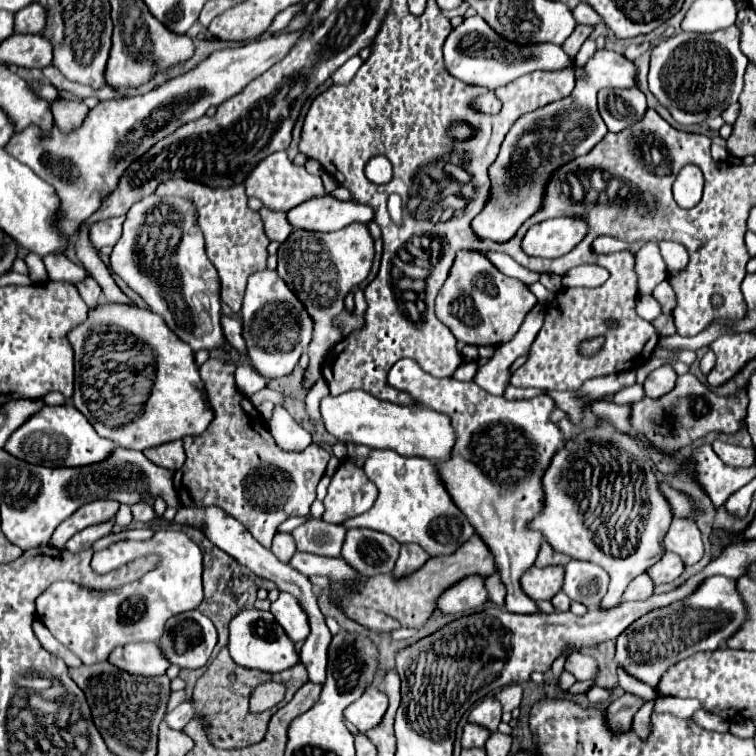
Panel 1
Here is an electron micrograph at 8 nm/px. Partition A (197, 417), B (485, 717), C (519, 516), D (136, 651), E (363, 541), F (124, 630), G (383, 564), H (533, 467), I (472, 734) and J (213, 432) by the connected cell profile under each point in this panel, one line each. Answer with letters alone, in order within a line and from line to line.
A
B
C H
D
E G
F
I
J

